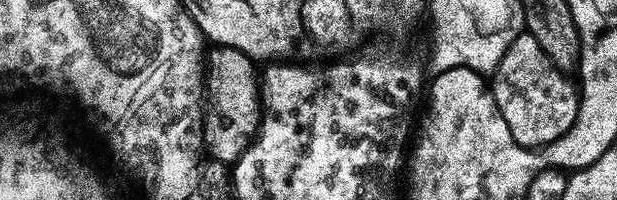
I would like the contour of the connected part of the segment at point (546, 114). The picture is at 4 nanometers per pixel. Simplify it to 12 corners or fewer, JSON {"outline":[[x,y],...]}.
{"outline":[[533,35],[489,88],[517,144],[573,127],[580,92]]}

